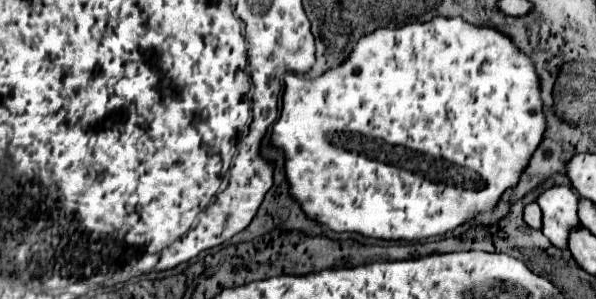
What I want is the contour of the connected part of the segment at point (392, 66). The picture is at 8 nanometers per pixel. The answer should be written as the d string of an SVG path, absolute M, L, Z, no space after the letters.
M434 17L432 21L412 23L402 29L376 29L372 33L366 33L342 63L330 67L314 79L288 73L284 85L282 113L272 127L270 145L286 155L284 169L286 181L290 185L290 197L300 203L308 219L316 221L318 225L330 227L334 233L360 233L364 237L382 241L416 241L454 231L458 225L474 219L478 213L496 209L502 193L518 185L522 171L528 167L528 161L542 143L546 131L540 77L536 73L532 57L520 51L518 45L512 43L512 39L496 27L474 25L464 21L462 17Z

